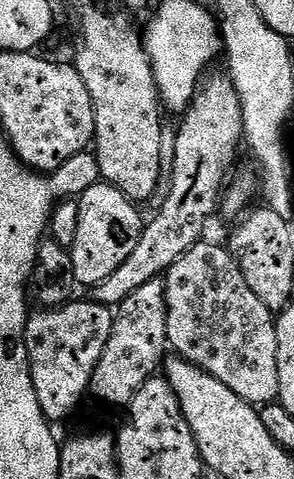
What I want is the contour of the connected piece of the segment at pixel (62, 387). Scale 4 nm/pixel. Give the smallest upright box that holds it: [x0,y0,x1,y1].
[24,301,113,425]

